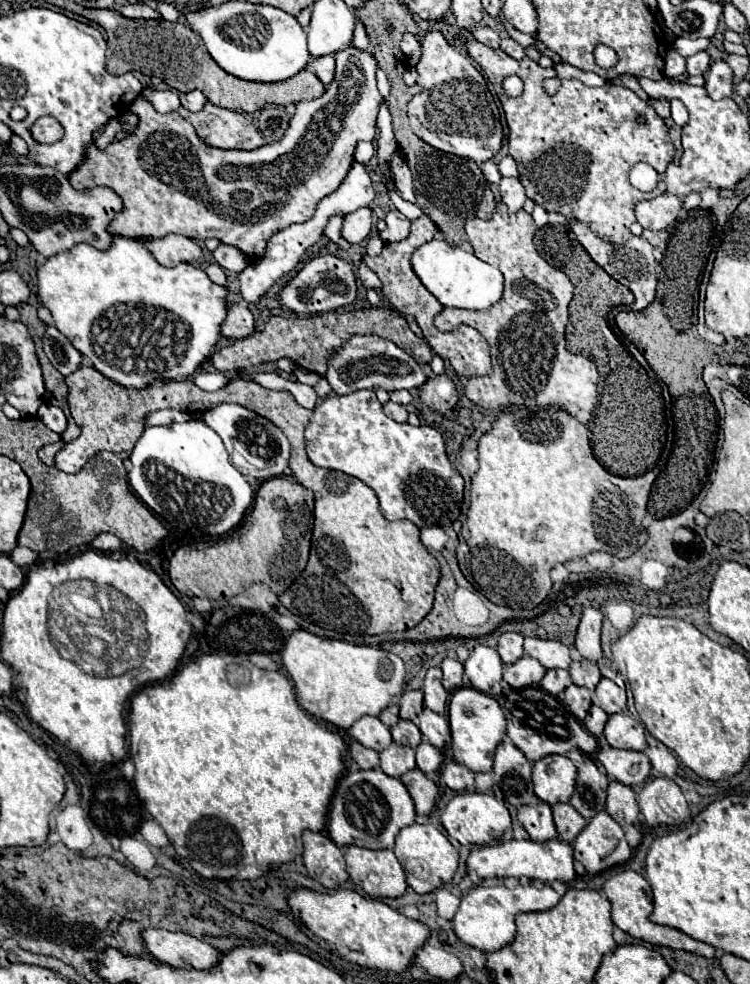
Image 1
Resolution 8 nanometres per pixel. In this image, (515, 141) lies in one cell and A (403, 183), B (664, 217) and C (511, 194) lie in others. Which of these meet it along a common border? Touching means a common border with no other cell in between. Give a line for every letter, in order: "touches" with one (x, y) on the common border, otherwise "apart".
A: apart
B: touches (643, 200)
C: touches (522, 186)

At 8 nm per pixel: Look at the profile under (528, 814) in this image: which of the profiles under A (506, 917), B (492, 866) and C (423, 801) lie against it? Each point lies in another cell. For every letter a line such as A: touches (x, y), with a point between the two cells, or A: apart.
A: apart
B: touches (543, 841)
C: apart

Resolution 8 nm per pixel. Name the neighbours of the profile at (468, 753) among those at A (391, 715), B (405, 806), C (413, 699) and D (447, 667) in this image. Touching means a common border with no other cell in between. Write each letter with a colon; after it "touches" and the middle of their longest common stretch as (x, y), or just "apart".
A: apart
B: apart
C: apart
D: touches (458, 688)

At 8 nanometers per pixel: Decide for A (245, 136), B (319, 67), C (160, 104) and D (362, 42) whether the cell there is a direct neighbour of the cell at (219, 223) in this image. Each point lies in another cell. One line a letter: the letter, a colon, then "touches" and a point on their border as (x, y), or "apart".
A: touches (209, 144)
B: touches (334, 71)
C: touches (154, 107)
D: touches (361, 50)

